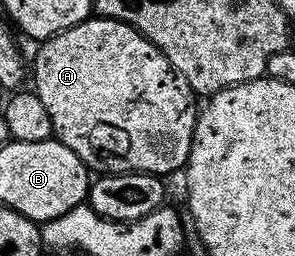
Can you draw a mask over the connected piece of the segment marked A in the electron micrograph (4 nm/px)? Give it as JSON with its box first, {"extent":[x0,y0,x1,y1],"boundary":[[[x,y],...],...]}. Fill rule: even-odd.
{"extent":[31,16,199,176],"boundary":[[[90,16],[84,22],[59,32],[54,38],[44,39],[38,46],[41,47],[37,50],[37,59],[34,62],[32,59],[31,62],[32,89],[39,96],[39,100],[43,100],[44,106],[47,107],[47,116],[51,116],[56,141],[63,143],[67,148],[71,148],[71,152],[75,152],[75,156],[79,156],[79,160],[83,160],[90,171],[106,174],[166,176],[165,174],[173,174],[176,170],[178,173],[184,167],[189,160],[191,144],[193,143],[193,133],[199,113],[199,98],[198,95],[194,94],[191,84],[186,78],[169,63],[167,56],[163,56],[163,52],[158,46],[151,44],[151,40],[147,40],[147,36],[143,36],[134,26],[126,22],[120,22],[114,18]]]}

